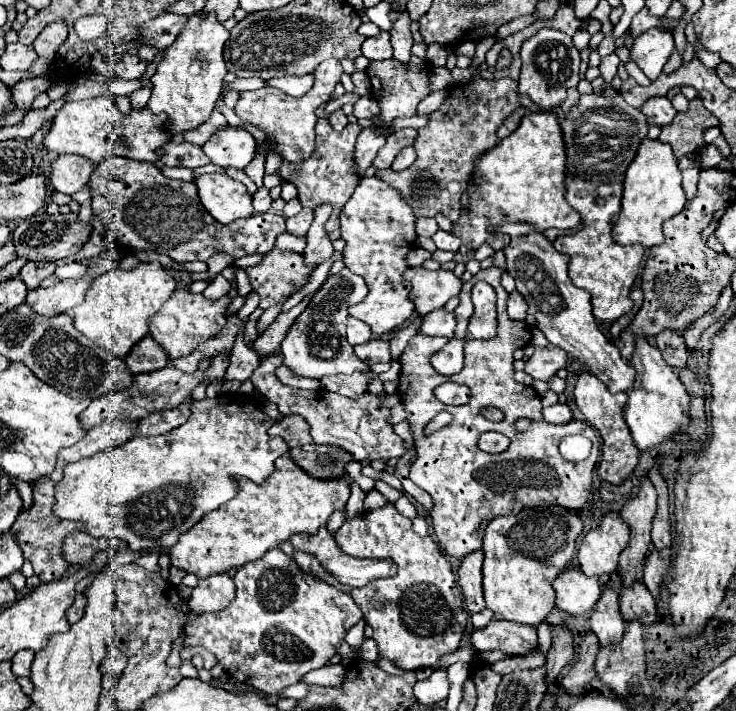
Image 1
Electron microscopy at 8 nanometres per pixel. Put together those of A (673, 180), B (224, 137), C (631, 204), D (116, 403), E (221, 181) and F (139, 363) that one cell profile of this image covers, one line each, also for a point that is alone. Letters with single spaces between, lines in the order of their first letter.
A C
B
D
E
F

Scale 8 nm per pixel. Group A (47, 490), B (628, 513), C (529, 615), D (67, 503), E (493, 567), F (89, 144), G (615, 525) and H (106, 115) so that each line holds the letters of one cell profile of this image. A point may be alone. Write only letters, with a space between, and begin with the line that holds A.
A
B
C E
D
F H
G

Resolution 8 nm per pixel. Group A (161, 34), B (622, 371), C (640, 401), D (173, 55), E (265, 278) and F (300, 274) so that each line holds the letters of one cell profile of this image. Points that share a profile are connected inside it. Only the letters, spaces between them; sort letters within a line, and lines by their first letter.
A
B
C
D
E F

